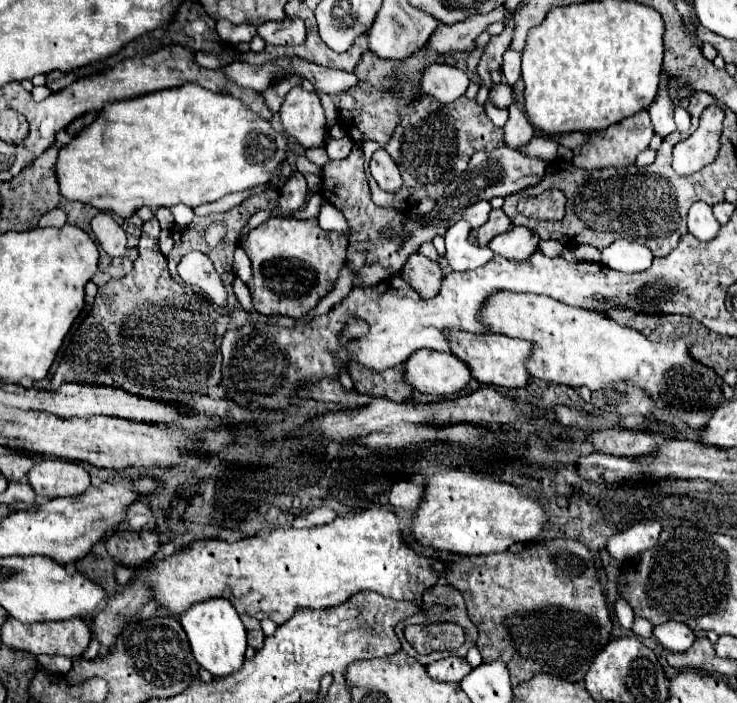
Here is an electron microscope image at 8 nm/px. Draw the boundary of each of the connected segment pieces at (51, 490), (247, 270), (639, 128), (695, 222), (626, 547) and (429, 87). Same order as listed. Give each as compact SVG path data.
M41 460L29 470L27 478L39 498L79 496L89 488L89 474L67 460Z
M241 248L235 252L235 264L233 264L233 270L235 270L235 274L237 274L243 282L249 282L249 280L253 278L251 262L249 262L247 254L245 254Z
M639 112L631 118L621 120L619 124L609 126L607 130L601 130L597 134L593 134L593 140L587 146L581 146L579 152L575 152L573 156L573 164L577 168L583 170L601 170L601 168L609 168L609 166L629 166L635 162L637 154L643 152L649 142L653 138L653 126L651 126L651 118L647 112Z
M695 202L689 208L687 214L687 224L689 224L689 232L701 240L701 242L709 242L717 236L717 232L721 230L721 224L717 222L717 218L713 216L713 210L709 204L705 202Z
M641 520L609 538L607 550L616 560L625 562L633 556L653 548L661 532L657 520Z
M431 64L421 72L419 94L429 94L449 104L465 94L469 86L469 78L463 70L447 64Z

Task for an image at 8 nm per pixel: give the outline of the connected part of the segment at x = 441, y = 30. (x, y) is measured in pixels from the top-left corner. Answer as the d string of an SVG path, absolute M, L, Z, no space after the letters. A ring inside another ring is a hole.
M499 6L489 14L477 14L471 16L465 22L457 22L453 26L439 24L437 30L431 34L427 48L437 54L455 54L455 52L467 52L473 48L475 38L493 22L505 20L505 8Z

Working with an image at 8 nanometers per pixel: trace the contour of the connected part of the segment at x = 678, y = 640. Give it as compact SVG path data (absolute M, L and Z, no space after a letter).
M665 622L661 626L655 626L653 636L671 652L683 652L695 640L693 632L685 624L677 624L677 622Z

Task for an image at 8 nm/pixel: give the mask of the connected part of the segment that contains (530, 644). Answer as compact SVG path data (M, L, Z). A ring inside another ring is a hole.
M577 540L535 542L521 552L501 552L487 556L465 556L449 560L445 572L467 604L471 622L479 630L477 648L483 662L501 660L511 672L513 686L531 680L537 672L551 672L569 682L583 682L591 662L605 648L611 634L611 608L607 604L599 570L589 548Z

